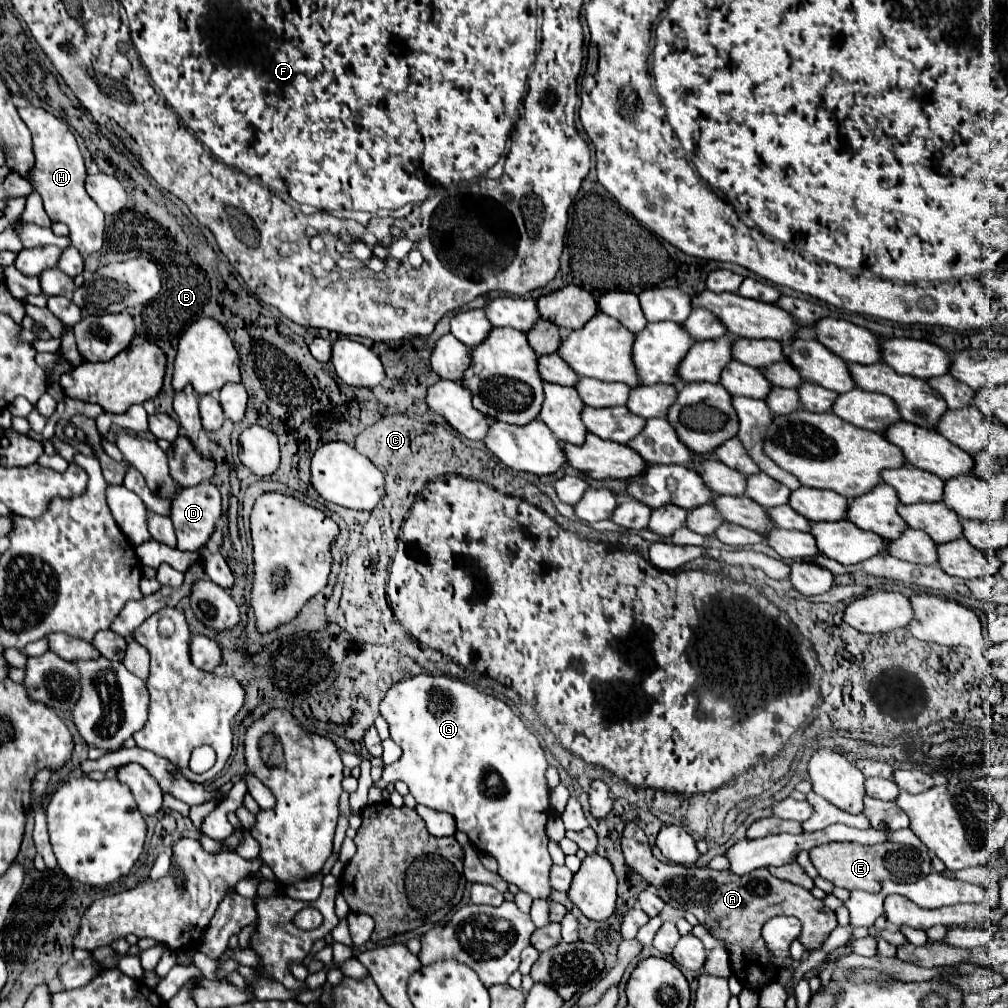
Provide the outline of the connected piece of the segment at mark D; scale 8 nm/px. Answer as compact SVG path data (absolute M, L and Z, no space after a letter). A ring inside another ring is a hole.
M203 482L203 484L197 484L195 488L185 488L179 496L175 496L171 504L171 520L177 534L177 548L187 552L197 552L199 548L203 548L205 542L211 538L221 516L223 516L221 494L215 484Z

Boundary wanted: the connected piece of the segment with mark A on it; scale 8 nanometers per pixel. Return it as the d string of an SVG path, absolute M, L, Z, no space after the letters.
M633 822L625 826L621 848L627 864L637 870L649 884L653 884L657 888L657 894L667 904L673 904L681 910L689 910L691 914L695 914L699 924L711 932L711 936L725 942L733 974L743 982L745 970L745 984L751 990L759 992L767 984L771 984L771 980L777 978L777 968L773 964L775 956L769 952L761 936L761 928L767 920L779 914L799 918L803 924L799 942L807 952L819 950L827 940L829 932L837 928L837 916L823 904L823 900L817 900L803 886L795 886L787 880L773 876L767 868L759 868L751 872L751 876L727 876L727 870L717 872L697 866L683 868L679 864L663 864L651 856L645 832Z

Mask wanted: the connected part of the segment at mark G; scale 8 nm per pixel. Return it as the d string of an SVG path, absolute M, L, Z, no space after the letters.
M419 674L393 684L381 702L381 716L389 722L391 740L401 746L403 756L385 768L377 786L385 788L389 782L403 780L419 804L451 814L457 822L457 830L467 832L477 850L487 852L497 860L499 876L503 880L515 884L533 900L549 900L549 870L553 864L545 832L551 810L549 784L545 778L549 764L537 738L527 730L521 718L499 698L479 692L467 682L433 674Z

